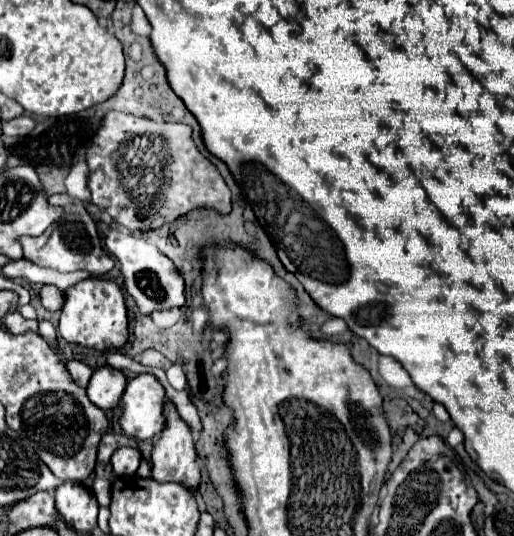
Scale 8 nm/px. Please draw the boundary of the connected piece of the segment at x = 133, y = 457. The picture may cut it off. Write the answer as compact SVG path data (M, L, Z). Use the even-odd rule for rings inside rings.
M122 447L112 455L112 467L114 467L114 473L118 477L136 475L136 471L140 467L140 461L142 461L142 455L134 447Z

